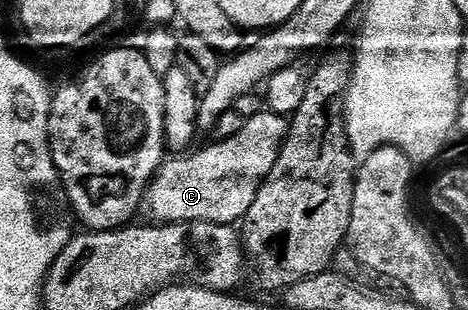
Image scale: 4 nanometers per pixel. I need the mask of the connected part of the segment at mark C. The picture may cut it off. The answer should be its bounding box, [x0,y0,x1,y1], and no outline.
[146,111,290,225]

